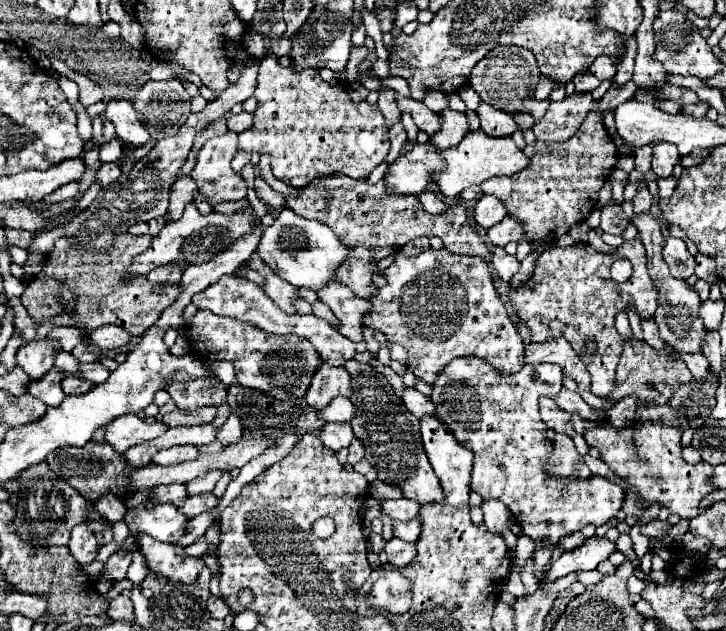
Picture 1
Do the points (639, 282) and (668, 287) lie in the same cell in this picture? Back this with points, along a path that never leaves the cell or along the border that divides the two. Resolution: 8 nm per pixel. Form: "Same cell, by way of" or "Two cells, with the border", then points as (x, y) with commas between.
Two cells, with the border (644, 255), (647, 259), (647, 267), (650, 276), (655, 280), (655, 287), (658, 289), (659, 292), (659, 306), (658, 309), (655, 311), (653, 317)

